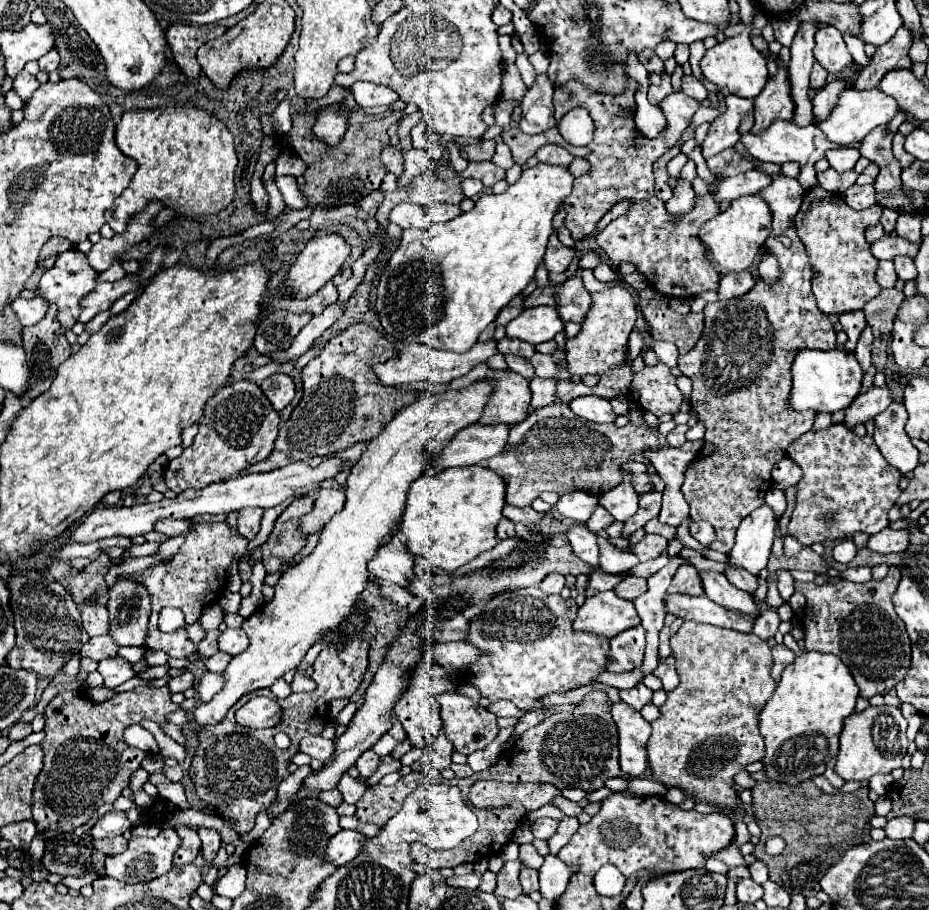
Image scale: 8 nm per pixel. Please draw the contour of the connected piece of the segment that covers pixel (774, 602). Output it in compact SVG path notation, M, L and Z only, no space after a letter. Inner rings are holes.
M771 575L771 577L767 579L767 585L769 585L769 591L767 591L767 599L765 599L765 603L767 603L769 607L773 607L773 609L781 607L783 599L781 599L781 595L779 595L779 591L777 591L777 577Z

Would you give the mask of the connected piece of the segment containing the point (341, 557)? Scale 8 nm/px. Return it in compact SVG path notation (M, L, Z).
M485 379L457 391L423 393L415 403L401 409L381 435L369 443L367 451L361 455L361 463L349 473L345 507L323 525L313 553L289 567L275 585L275 599L243 621L241 627L251 643L247 651L229 661L223 671L223 689L209 703L197 705L191 713L195 735L209 725L221 723L243 695L269 689L279 677L295 669L319 635L337 627L351 613L359 593L369 581L369 559L377 553L381 539L395 529L405 511L409 485L423 473L431 453L439 453L461 427L479 421L491 393L493 385Z

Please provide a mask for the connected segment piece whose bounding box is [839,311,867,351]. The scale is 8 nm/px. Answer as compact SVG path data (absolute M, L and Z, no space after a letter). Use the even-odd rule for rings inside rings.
M853 311L849 315L839 315L839 323L843 325L843 331L847 333L847 343L845 343L845 349L855 349L857 345L857 339L861 335L861 331L867 327L867 321L865 321L865 315L863 311Z

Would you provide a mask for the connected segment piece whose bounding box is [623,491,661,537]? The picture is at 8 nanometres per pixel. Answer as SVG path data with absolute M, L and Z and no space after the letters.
M649 491L645 495L639 497L639 509L637 513L625 523L623 527L623 537L631 537L637 529L641 529L649 519L657 517L661 509L661 493L657 491Z

